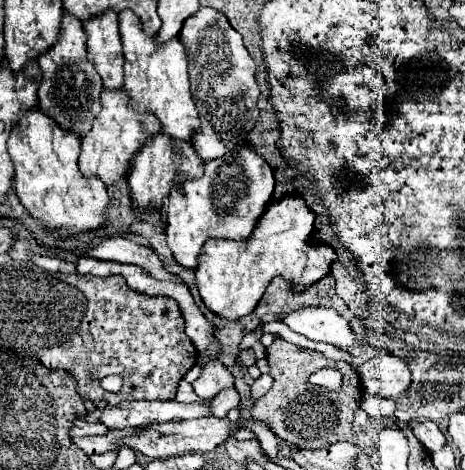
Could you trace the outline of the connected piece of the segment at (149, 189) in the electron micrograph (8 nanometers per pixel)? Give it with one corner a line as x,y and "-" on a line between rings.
157,134
157,138
151,138
151,142
143,142
143,150
135,154
135,162
129,174
129,186
131,186
131,198
137,208
161,208
163,196
169,196
171,186
179,184
185,178
199,178
203,176
203,160
197,156
197,150
191,142
183,142
183,150
175,150
171,146
171,138
167,134

